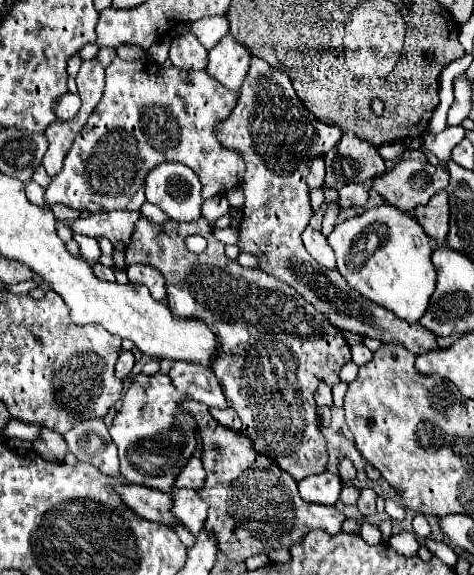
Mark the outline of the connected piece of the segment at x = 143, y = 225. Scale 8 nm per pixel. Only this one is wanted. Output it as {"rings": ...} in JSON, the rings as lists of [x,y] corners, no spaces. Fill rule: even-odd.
{"rings":[[[140,217],[134,225],[134,233],[126,251],[126,265],[134,263],[150,265],[164,275],[168,289],[166,301],[174,317],[200,317],[210,329],[214,329],[218,347],[212,369],[224,389],[224,395],[228,397],[228,405],[240,415],[244,423],[242,433],[252,441],[256,453],[276,461],[276,465],[282,471],[290,473],[296,481],[308,475],[324,473],[328,453],[326,439],[320,431],[316,417],[314,389],[320,385],[320,381],[334,387],[340,381],[338,373],[342,365],[350,361],[350,345],[342,337],[342,331],[330,325],[322,313],[306,303],[284,281],[260,269],[246,269],[236,261],[228,259],[224,253],[224,243],[210,233],[210,223],[206,219],[190,223],[180,223],[172,219],[164,223],[152,223],[150,219]],[[188,235],[204,235],[208,239],[206,251],[200,255],[188,251],[184,243]]]}

